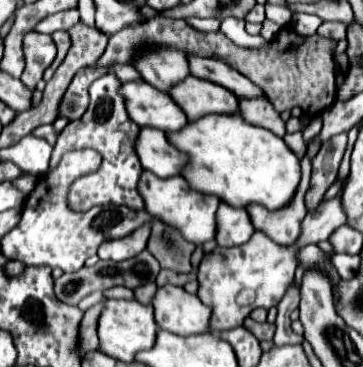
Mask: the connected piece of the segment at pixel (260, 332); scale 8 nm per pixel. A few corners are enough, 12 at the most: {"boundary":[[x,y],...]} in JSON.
{"boundary":[[251,317],[243,327],[249,329],[259,341],[271,339],[275,325],[257,323]]}

